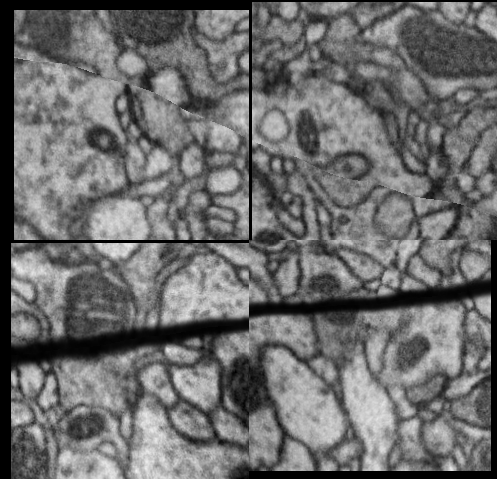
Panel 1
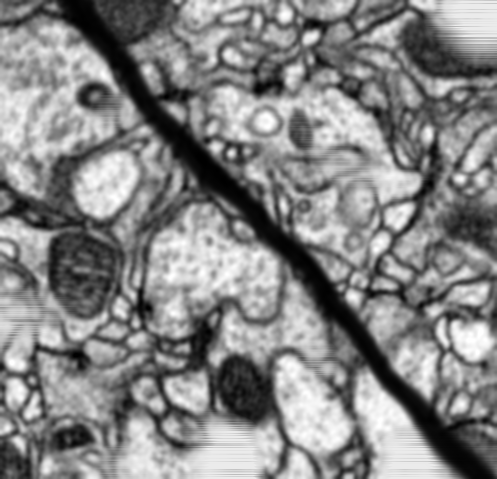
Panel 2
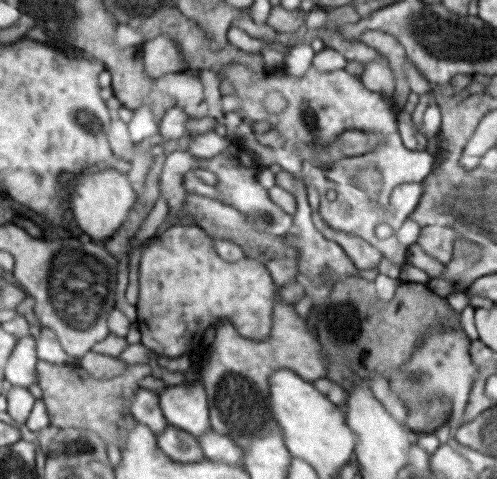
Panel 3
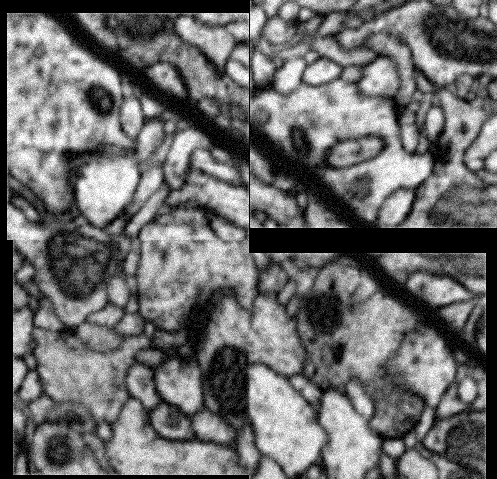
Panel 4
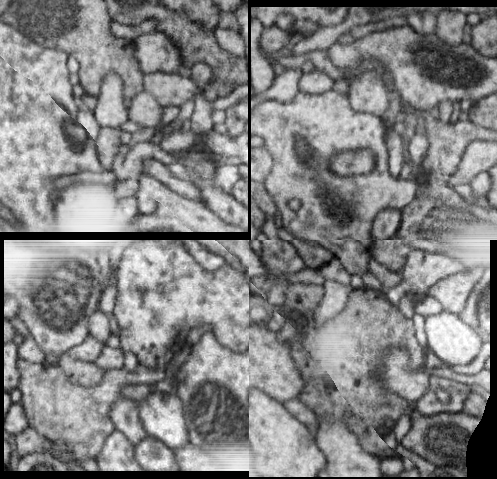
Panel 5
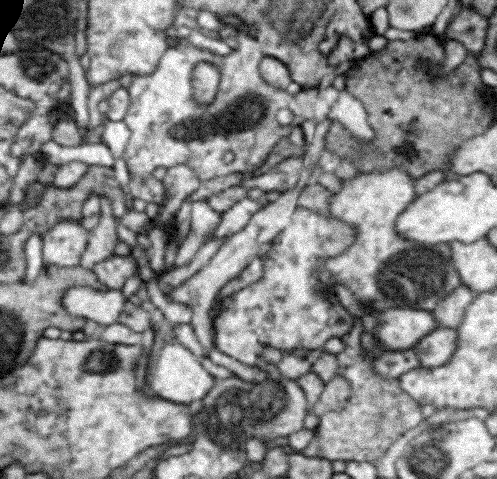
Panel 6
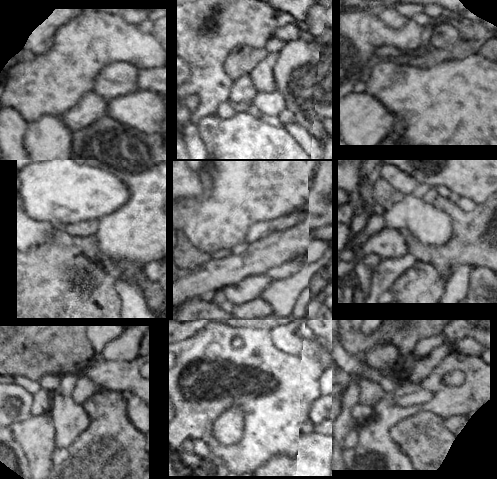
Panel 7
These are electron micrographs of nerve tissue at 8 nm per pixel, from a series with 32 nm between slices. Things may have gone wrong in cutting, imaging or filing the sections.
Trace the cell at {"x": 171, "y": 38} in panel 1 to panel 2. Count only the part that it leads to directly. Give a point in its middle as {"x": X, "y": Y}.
{"x": 128, "y": 12}

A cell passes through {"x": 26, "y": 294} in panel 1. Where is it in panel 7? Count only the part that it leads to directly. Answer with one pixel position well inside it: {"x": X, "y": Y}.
{"x": 391, "y": 18}

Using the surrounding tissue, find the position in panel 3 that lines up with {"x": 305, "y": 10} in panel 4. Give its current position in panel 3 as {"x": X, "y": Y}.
{"x": 307, "y": 1}

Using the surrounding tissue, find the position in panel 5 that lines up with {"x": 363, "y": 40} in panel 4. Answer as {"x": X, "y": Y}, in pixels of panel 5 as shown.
{"x": 352, "y": 57}

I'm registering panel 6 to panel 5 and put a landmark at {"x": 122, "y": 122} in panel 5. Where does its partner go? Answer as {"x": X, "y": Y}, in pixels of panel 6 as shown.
{"x": 120, "y": 300}

